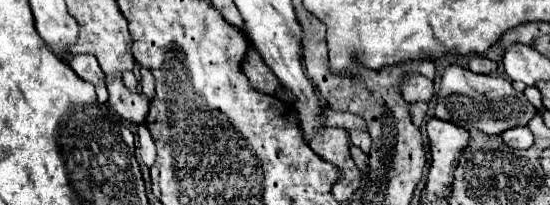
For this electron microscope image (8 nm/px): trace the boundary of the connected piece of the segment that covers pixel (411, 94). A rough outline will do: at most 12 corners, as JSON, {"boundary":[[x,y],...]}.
{"boundary":[[419,74],[409,76],[401,90],[407,102],[429,102],[433,82]]}

